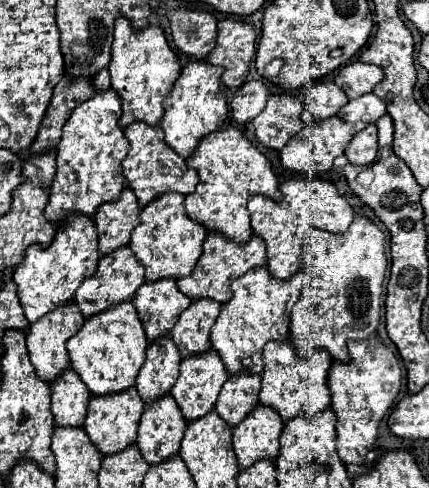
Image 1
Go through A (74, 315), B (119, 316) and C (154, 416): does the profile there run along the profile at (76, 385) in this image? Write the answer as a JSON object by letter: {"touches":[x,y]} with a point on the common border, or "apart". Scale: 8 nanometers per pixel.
{"A":{"touches":[60,375]},"B":{"touches":[81,381]},"C":"apart"}

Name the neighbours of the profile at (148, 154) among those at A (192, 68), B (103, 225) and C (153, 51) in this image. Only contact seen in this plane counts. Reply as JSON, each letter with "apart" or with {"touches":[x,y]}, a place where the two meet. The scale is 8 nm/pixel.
{"A":{"touches":[169,145]},"B":{"touches":[135,196]},"C":{"touches":[141,121]}}

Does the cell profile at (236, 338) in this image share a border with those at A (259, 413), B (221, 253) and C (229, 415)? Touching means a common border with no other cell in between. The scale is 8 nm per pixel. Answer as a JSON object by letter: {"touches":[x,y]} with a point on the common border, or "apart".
{"A":"apart","B":{"touches":[231,291]},"C":{"touches":[246,372]}}

